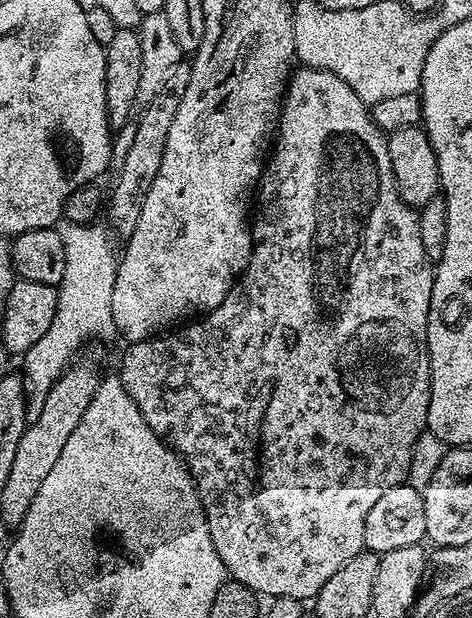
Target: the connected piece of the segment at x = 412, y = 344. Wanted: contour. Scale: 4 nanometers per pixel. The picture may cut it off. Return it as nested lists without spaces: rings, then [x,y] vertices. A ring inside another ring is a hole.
[[[300,66],[297,69],[297,72],[295,69],[291,73],[288,90],[282,96],[280,123],[274,136],[276,149],[273,150],[272,157],[270,152],[264,171],[259,173],[258,176],[260,209],[257,212],[255,209],[254,219],[250,224],[252,245],[248,265],[242,269],[231,290],[224,294],[223,300],[219,301],[216,307],[207,314],[193,319],[191,322],[169,331],[167,334],[156,334],[150,340],[138,340],[129,343],[127,345],[128,349],[124,352],[124,357],[120,360],[118,375],[126,394],[130,394],[130,398],[134,398],[134,406],[138,406],[138,410],[142,410],[142,418],[146,418],[146,426],[150,426],[150,430],[154,430],[154,434],[158,434],[158,438],[163,440],[187,464],[188,473],[192,475],[192,481],[196,484],[196,493],[200,499],[200,505],[203,506],[206,514],[206,522],[210,526],[210,542],[214,542],[214,550],[218,550],[218,558],[222,558],[225,573],[231,579],[238,581],[242,586],[246,586],[251,592],[255,592],[261,597],[281,596],[282,598],[298,598],[308,602],[320,593],[322,586],[326,586],[326,582],[330,582],[333,574],[338,574],[338,570],[342,570],[342,566],[346,566],[346,562],[350,562],[350,558],[354,558],[360,552],[365,551],[366,514],[370,514],[374,502],[378,502],[378,498],[382,498],[382,494],[386,494],[386,490],[407,481],[408,467],[410,466],[410,458],[414,454],[414,446],[428,427],[428,407],[430,406],[430,390],[432,389],[432,371],[430,370],[430,358],[428,357],[428,315],[430,314],[430,294],[434,286],[434,262],[429,258],[422,246],[422,234],[418,234],[419,211],[411,208],[408,204],[404,204],[398,194],[394,170],[390,166],[388,142],[385,133],[381,132],[380,127],[372,121],[369,105],[364,104],[362,98],[358,98],[358,94],[354,94],[354,90],[350,90],[350,86],[346,82],[342,82],[342,78],[338,78],[338,74],[327,72],[321,68]]]

